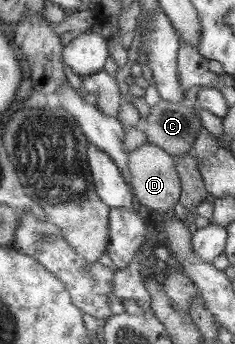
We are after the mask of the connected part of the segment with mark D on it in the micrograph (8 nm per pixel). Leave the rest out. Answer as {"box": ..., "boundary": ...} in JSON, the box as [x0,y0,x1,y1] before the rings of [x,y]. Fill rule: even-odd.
{"box":[129,144,180,213],"boundary":[[[143,144],[133,151],[129,151],[130,159],[130,190],[138,206],[154,209],[157,213],[164,213],[173,207],[179,199],[180,179],[174,166],[174,158],[153,144]]]}

